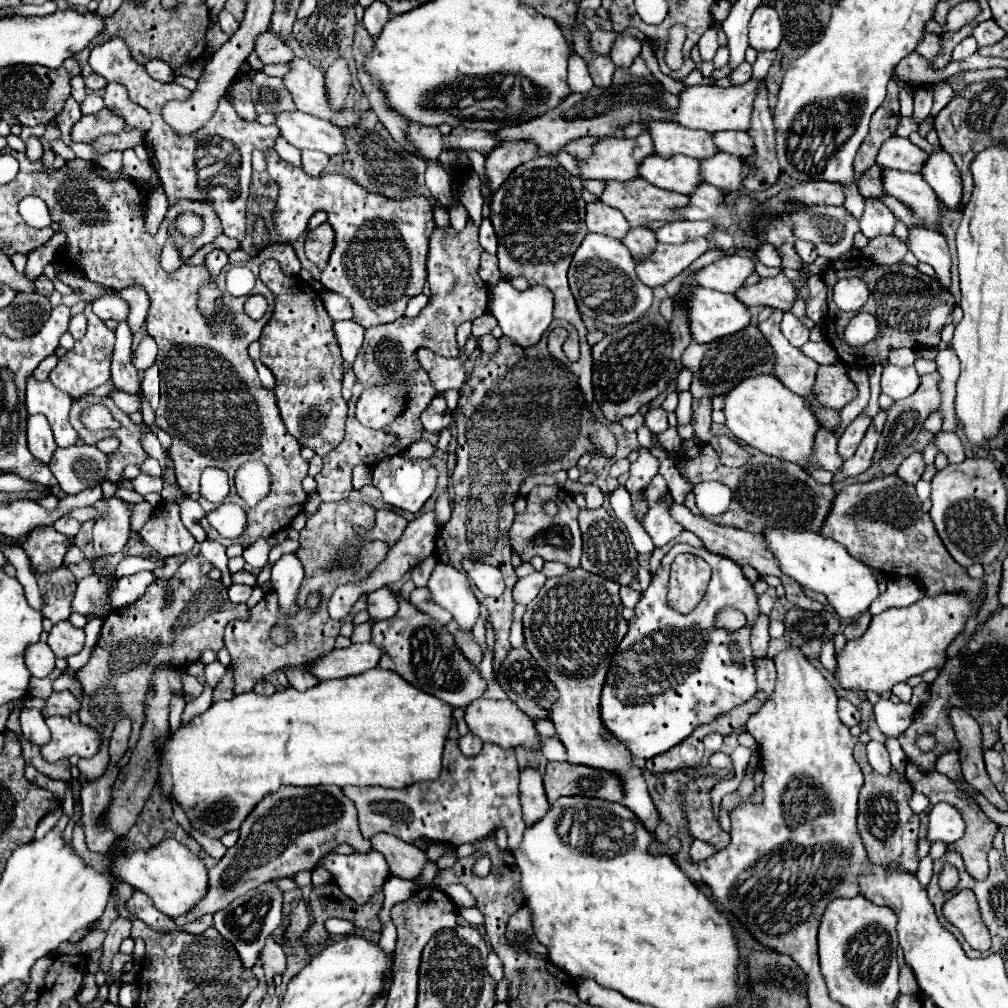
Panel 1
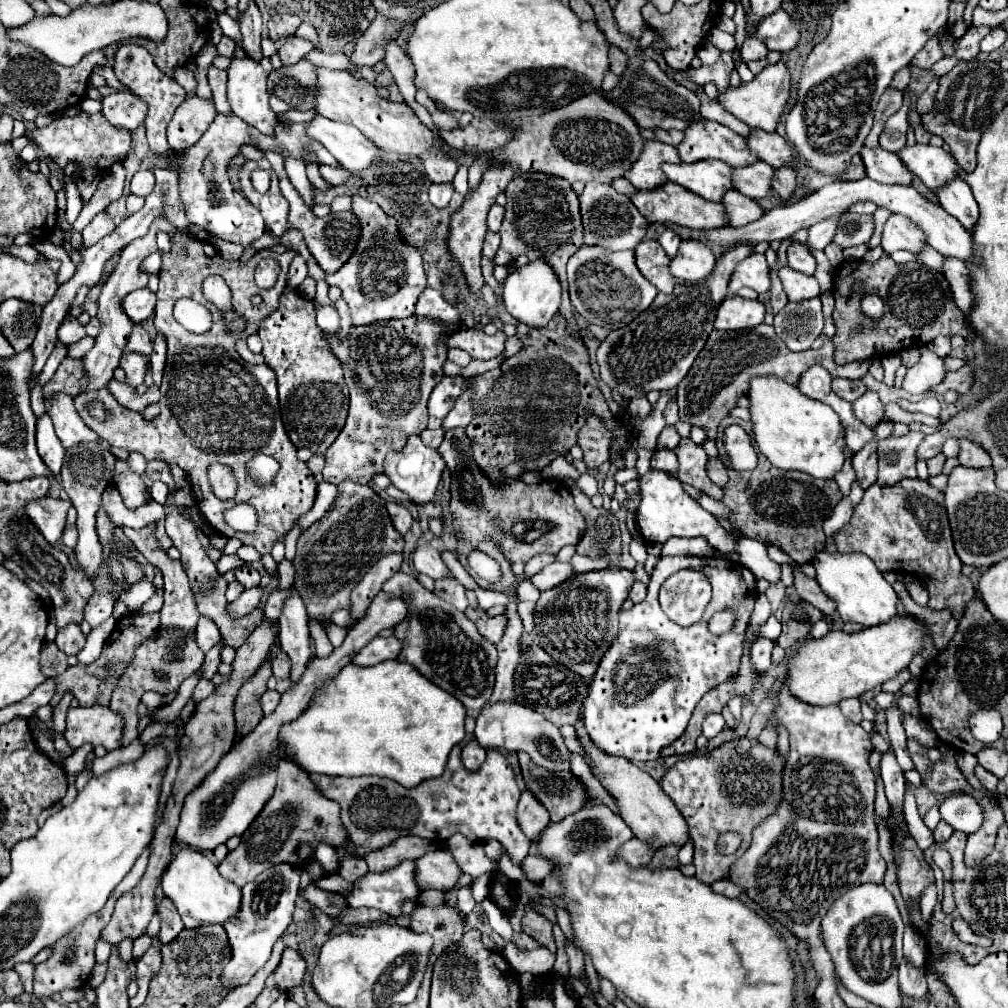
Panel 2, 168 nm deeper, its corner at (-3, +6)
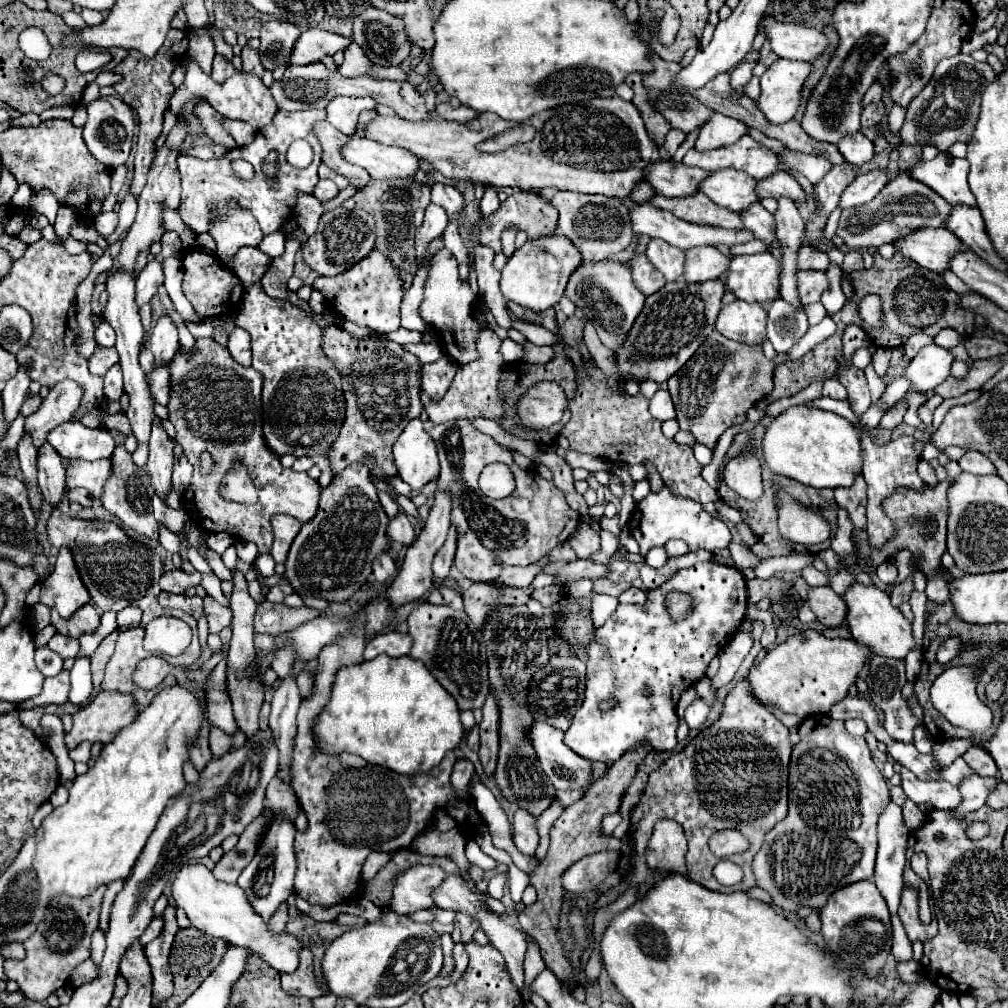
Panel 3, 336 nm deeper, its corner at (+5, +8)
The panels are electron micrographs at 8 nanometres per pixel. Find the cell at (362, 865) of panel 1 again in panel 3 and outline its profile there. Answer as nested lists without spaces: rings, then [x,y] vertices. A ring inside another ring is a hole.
[[[415,866],[399,872],[393,880],[393,896],[389,908],[397,914],[431,908],[435,902],[431,890],[443,882],[445,872],[439,866]]]

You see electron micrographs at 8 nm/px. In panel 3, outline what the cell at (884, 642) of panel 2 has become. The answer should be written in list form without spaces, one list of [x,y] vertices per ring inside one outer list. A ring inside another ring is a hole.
[[[805,630],[805,632],[799,632],[795,636],[789,636],[783,644],[779,644],[771,652],[767,652],[767,656],[761,660],[759,666],[751,666],[749,682],[751,682],[755,696],[763,704],[771,702],[777,708],[781,708],[783,712],[797,714],[801,718],[807,718],[811,714],[827,714],[833,704],[837,704],[839,700],[843,700],[847,696],[847,690],[855,684],[861,670],[865,668],[865,664],[871,662],[873,656],[875,654],[871,652],[871,648],[857,644],[853,638],[851,640],[825,638],[819,630]]]

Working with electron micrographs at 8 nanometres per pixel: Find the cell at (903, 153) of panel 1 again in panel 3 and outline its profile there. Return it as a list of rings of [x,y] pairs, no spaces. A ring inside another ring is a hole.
[[[939,152],[933,160],[919,158],[909,170],[911,178],[931,186],[949,204],[975,206],[975,198],[967,186],[969,162],[951,156],[949,152]]]

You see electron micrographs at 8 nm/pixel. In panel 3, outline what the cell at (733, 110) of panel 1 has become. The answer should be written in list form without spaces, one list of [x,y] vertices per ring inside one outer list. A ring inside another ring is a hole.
[[[777,58],[761,76],[757,108],[771,124],[785,124],[799,108],[799,92],[811,68],[807,62]]]

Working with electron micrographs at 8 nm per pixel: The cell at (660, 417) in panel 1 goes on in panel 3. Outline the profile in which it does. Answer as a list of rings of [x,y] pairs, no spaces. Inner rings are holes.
[[[657,390],[655,396],[651,398],[651,406],[649,406],[649,412],[653,418],[665,422],[669,418],[675,418],[675,408],[673,408],[673,402],[671,402],[671,396],[667,390]]]

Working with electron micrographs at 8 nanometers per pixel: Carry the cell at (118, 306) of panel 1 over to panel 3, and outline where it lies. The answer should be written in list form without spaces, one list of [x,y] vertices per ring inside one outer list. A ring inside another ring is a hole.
[[[151,260],[143,272],[139,272],[135,280],[135,302],[137,306],[143,306],[151,302],[151,298],[157,294],[157,288],[163,284],[163,270],[157,260]]]

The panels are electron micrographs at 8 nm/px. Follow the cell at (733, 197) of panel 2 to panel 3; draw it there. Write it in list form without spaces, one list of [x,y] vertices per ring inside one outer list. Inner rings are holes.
[[[761,202],[751,204],[751,208],[741,212],[739,216],[743,220],[743,226],[749,228],[755,234],[755,238],[763,240],[767,244],[767,248],[777,240],[777,236],[775,236],[775,218],[773,218],[773,214],[769,214],[761,206]]]

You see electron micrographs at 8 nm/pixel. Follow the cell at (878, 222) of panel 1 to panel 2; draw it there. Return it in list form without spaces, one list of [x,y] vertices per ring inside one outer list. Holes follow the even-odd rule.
[[[893,214],[887,220],[885,228],[883,228],[883,242],[881,242],[881,246],[883,246],[883,250],[887,254],[891,254],[895,250],[907,250],[907,252],[919,256],[923,246],[925,246],[925,234],[907,216]]]

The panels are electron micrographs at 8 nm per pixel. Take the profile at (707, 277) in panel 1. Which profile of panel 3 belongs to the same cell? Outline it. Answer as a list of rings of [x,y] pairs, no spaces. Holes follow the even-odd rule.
[[[769,252],[735,256],[729,264],[727,288],[745,302],[769,302],[779,296],[779,266]]]

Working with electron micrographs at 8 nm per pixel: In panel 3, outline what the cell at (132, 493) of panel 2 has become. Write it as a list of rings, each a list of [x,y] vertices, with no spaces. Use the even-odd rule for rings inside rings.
[[[111,458],[87,462],[69,460],[67,468],[67,488],[87,488],[93,498],[101,498],[103,486],[111,476]]]

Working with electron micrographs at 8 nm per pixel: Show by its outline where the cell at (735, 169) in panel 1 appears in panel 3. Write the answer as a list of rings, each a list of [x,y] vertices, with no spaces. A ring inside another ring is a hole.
[[[781,170],[773,172],[771,176],[767,176],[767,178],[763,178],[763,180],[757,180],[755,194],[759,196],[759,200],[763,200],[763,198],[781,198],[781,196],[787,196],[787,198],[799,202],[799,200],[805,198],[805,194],[803,194],[799,182],[797,182],[793,176],[789,176],[787,172],[781,172]]]

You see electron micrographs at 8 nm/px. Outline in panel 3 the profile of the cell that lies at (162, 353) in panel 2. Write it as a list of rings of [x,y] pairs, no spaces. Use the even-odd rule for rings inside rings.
[[[161,316],[155,326],[151,328],[149,350],[153,352],[153,366],[163,366],[173,358],[173,354],[179,348],[179,338],[177,338],[177,326],[169,316]]]

